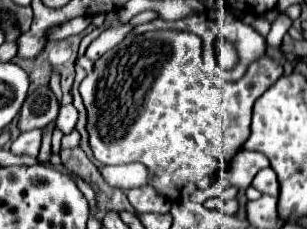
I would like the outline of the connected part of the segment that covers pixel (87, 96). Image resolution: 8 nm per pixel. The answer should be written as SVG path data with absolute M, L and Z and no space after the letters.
M156 30L126 36L118 46L94 62L94 70L80 84L94 158L102 164L144 164L152 174L148 186L166 200L180 202L182 188L190 182L194 172L214 176L226 170L232 156L250 136L250 112L254 102L282 76L282 72L282 64L264 54L248 66L240 80L228 82L202 72L202 40L196 34Z

